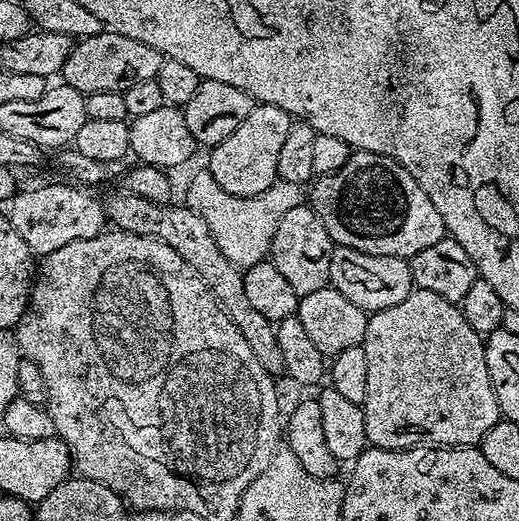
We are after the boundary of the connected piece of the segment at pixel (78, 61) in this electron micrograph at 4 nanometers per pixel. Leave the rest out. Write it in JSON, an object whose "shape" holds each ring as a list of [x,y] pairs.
{"shape":[[[102,31],[96,36],[83,37],[73,47],[70,58],[62,73],[63,83],[85,96],[98,94],[98,90],[114,90],[125,92],[134,82],[154,80],[158,70],[162,70],[162,62],[166,57],[154,46],[146,46],[146,42],[138,42],[134,38],[126,38],[126,34]]]}

